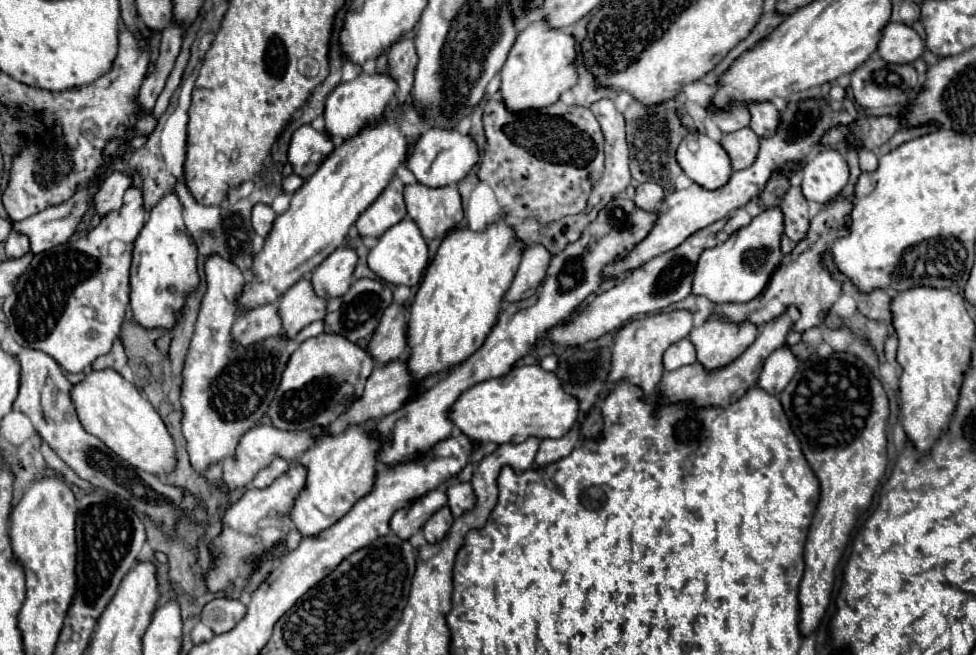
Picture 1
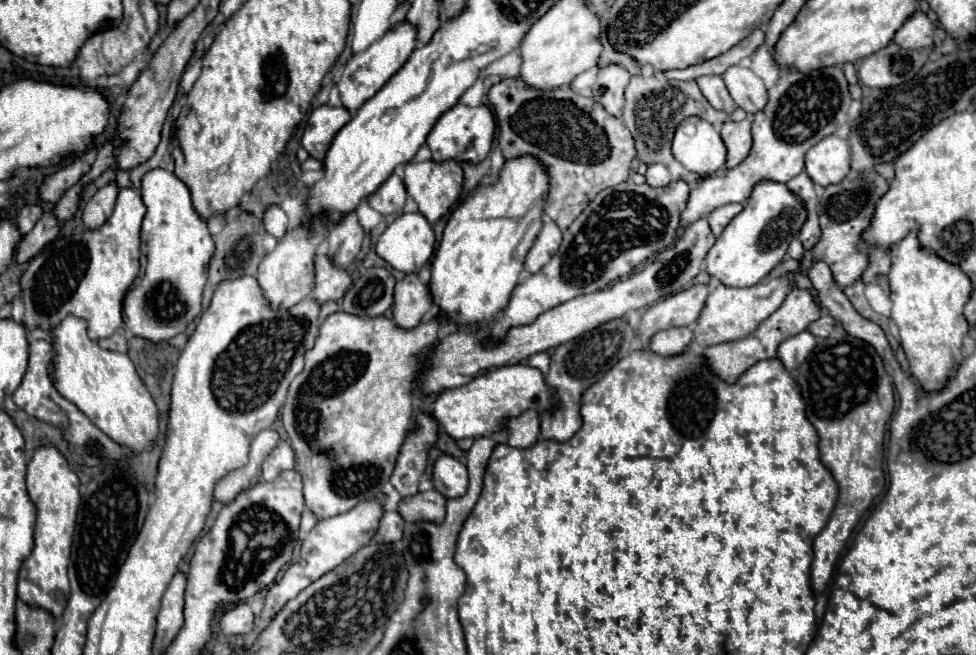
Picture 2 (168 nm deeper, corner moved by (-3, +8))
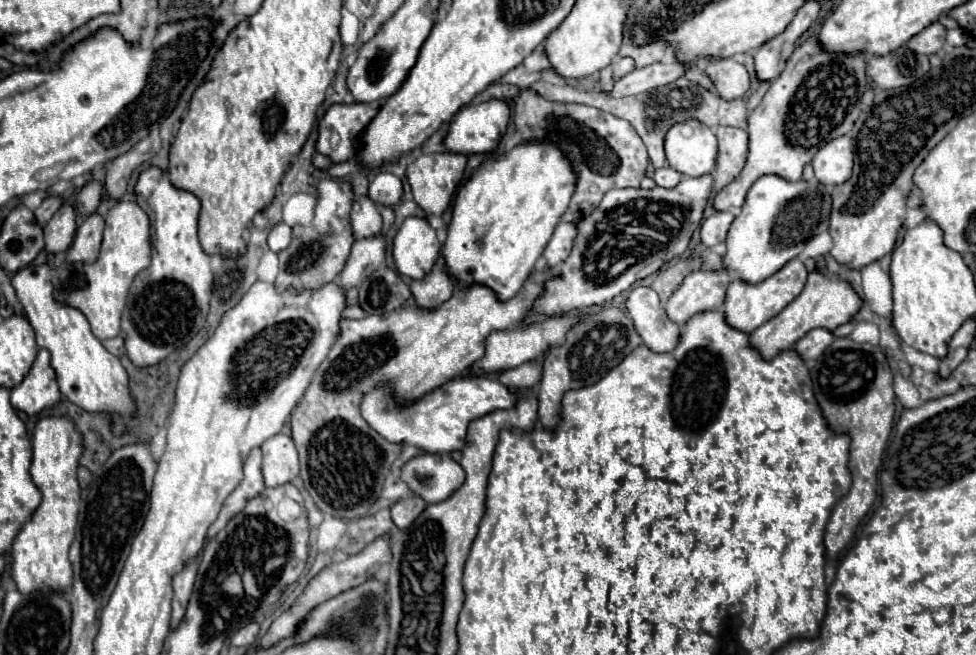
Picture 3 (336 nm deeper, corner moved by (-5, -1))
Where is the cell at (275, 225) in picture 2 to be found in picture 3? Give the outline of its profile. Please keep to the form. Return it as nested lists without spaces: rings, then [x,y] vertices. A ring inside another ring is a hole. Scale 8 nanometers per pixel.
[[[276,223],[268,233],[268,247],[274,253],[280,253],[290,245],[290,239],[292,239],[292,229],[286,223]]]

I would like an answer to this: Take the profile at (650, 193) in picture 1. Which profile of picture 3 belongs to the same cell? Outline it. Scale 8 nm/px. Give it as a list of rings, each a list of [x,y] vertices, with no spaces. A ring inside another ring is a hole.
[[[662,167],[662,169],[656,169],[656,173],[654,173],[656,185],[666,187],[666,189],[676,187],[680,179],[682,179],[682,173],[678,173],[678,171],[672,169],[672,167]]]

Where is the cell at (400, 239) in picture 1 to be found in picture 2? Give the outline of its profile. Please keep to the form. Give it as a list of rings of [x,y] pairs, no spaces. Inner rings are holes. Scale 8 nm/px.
[[[420,212],[400,214],[378,238],[376,254],[394,270],[418,272],[434,254],[434,232]]]

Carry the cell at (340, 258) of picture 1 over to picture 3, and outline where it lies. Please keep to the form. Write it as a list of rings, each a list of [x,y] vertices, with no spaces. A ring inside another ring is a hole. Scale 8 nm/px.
[[[368,195],[360,197],[352,207],[352,231],[356,239],[370,237],[382,231],[382,217],[378,213],[376,201],[370,201]]]

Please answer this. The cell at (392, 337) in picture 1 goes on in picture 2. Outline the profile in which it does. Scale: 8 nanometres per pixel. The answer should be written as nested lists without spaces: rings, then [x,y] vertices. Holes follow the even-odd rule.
[[[406,274],[404,280],[396,284],[392,320],[400,328],[416,328],[424,314],[432,308],[432,298],[428,284],[422,284],[416,274]]]

